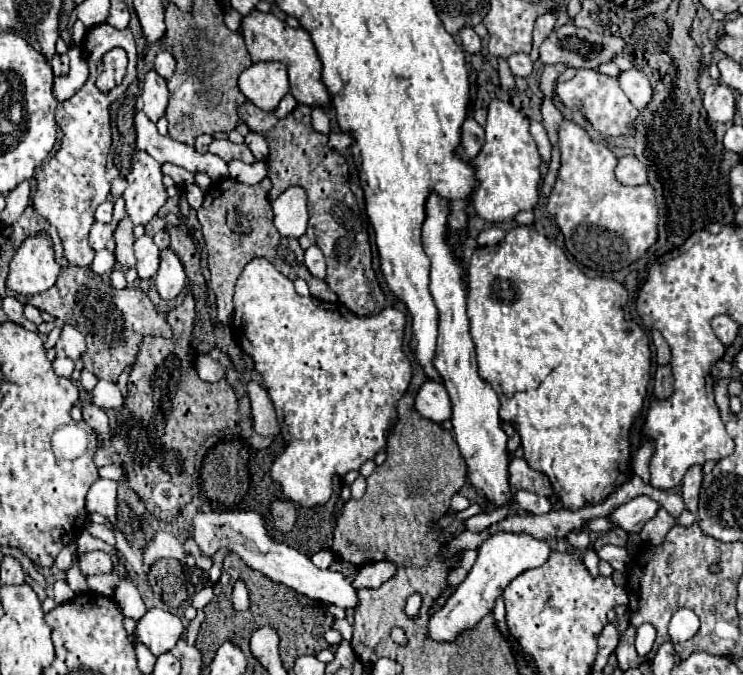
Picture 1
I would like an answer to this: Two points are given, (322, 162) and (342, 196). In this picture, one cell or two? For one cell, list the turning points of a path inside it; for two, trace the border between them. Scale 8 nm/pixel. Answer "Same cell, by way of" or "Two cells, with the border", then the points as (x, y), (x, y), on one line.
Same cell, by way of (338, 176)

